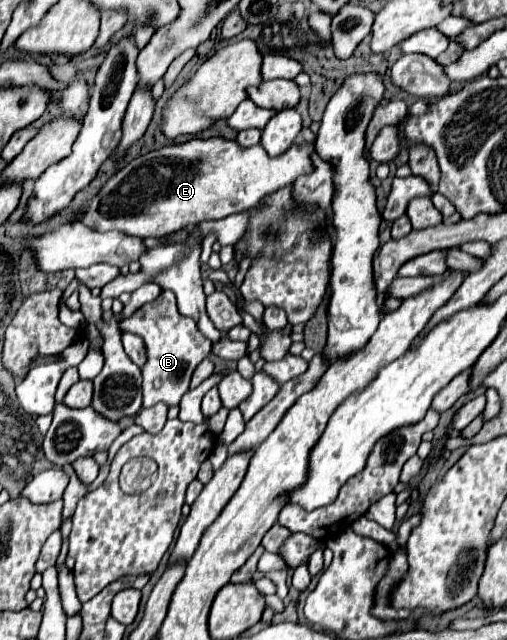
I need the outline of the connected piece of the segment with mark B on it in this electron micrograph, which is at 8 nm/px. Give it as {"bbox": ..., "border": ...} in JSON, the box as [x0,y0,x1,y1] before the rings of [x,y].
{"bbox":[119,290,213,408],"border":[[[163,290],[157,300],[141,306],[129,318],[119,320],[119,328],[123,332],[133,332],[141,336],[147,346],[147,364],[145,364],[145,370],[141,370],[143,408],[153,406],[157,402],[165,402],[167,406],[179,404],[183,394],[189,390],[189,380],[195,366],[209,356],[213,344],[197,330],[195,320],[179,314],[175,304],[175,294],[169,290]]]}

